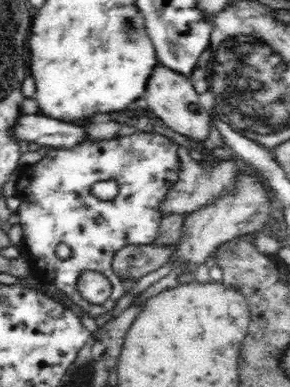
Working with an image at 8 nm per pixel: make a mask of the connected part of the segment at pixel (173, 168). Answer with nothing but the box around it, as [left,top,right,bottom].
[16,132,180,322]

